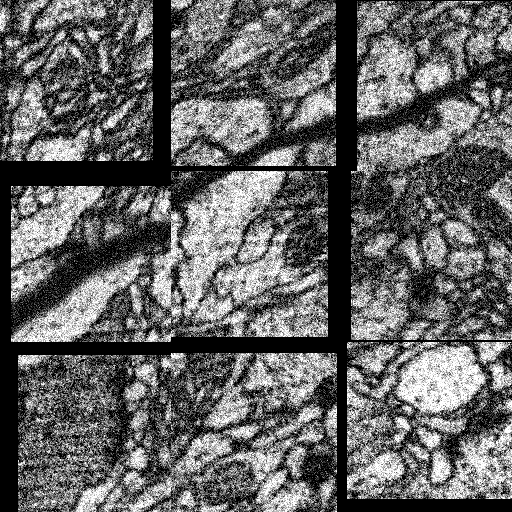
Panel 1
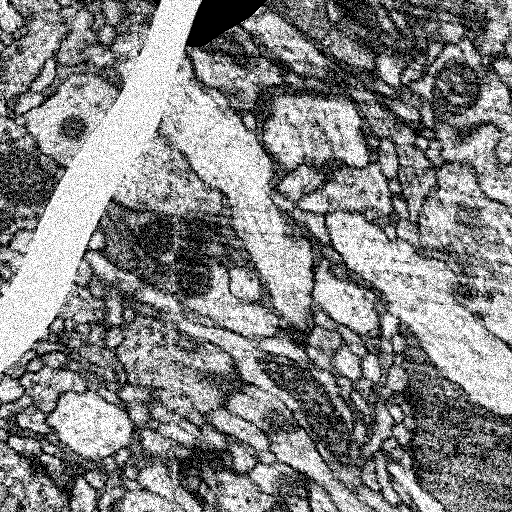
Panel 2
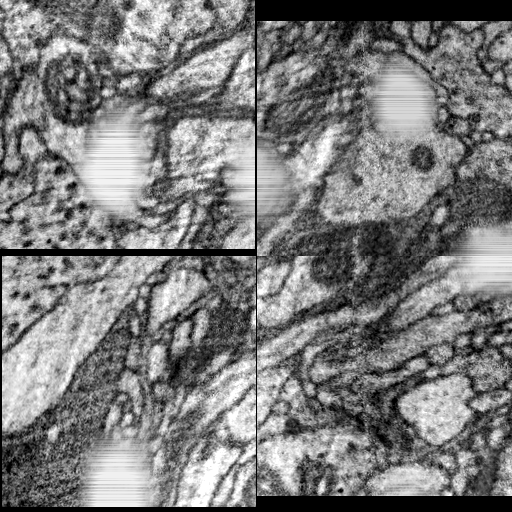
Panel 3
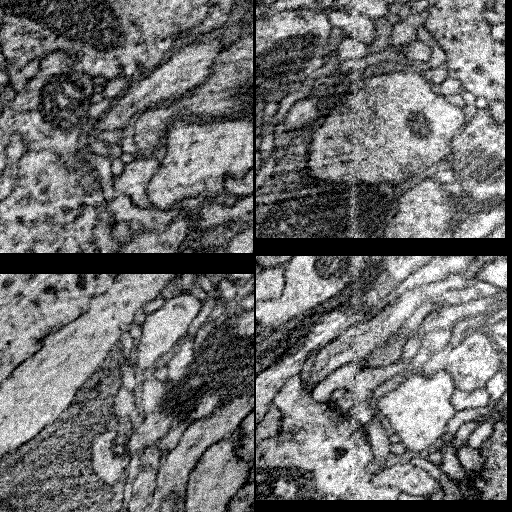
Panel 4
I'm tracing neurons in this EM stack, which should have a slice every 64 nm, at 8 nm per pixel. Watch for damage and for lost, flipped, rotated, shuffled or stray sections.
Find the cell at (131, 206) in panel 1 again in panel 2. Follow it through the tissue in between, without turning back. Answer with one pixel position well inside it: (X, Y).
(390, 162)

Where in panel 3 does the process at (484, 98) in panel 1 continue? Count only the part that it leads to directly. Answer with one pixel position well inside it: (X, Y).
(454, 126)

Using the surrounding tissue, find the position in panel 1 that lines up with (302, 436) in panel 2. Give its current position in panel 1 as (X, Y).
(208, 430)

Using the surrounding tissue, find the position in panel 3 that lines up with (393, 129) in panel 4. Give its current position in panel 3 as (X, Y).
(399, 166)

